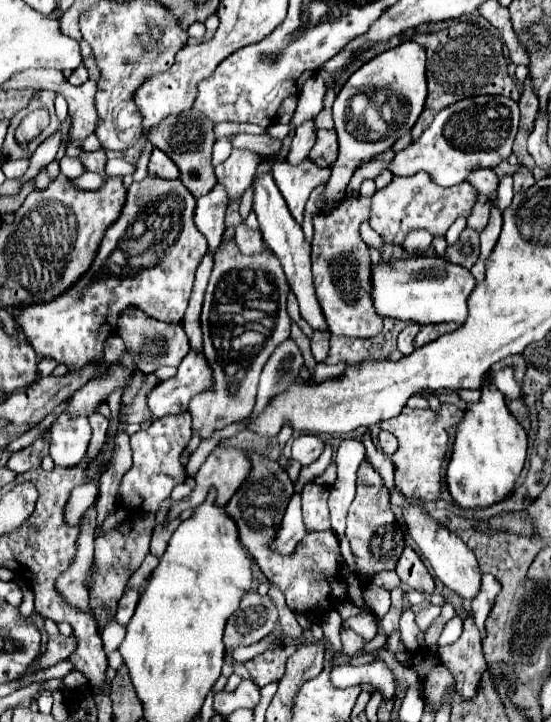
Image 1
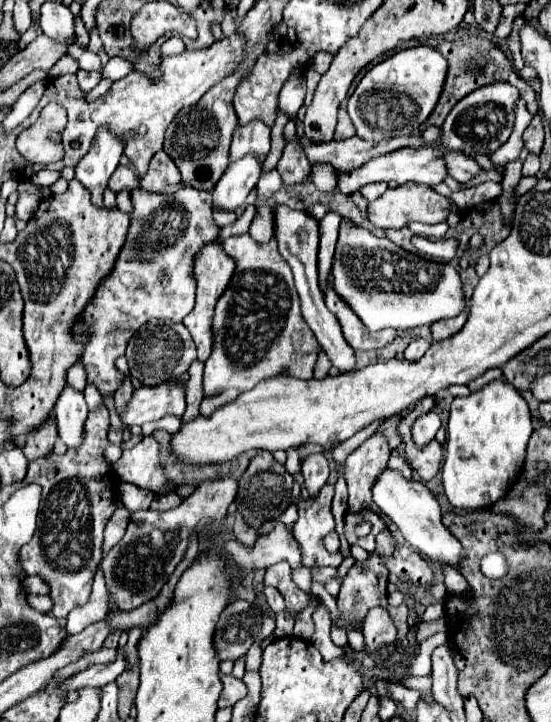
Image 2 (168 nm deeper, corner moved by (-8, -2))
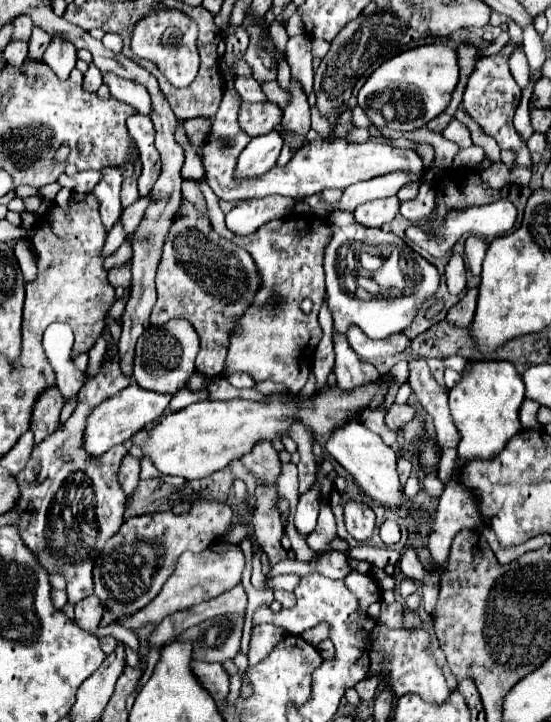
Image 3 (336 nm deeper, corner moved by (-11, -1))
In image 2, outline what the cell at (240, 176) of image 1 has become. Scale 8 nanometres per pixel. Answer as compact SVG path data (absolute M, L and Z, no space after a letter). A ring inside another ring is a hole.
M254 119L252 123L236 127L236 135L232 135L230 161L236 161L246 153L258 153L258 157L264 161L268 151L270 151L270 127L266 123Z

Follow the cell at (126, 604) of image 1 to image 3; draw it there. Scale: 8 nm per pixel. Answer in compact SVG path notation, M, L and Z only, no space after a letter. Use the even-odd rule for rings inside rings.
M193 502L183 514L167 510L125 520L103 548L103 554L99 554L99 562L95 562L95 596L105 604L101 626L145 608L173 574L177 558L185 550L205 550L211 542L225 536L231 528L231 516L231 508L225 502Z

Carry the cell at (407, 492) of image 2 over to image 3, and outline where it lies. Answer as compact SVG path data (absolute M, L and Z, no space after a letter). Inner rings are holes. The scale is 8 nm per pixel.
M351 422L351 426L343 426L343 430L335 430L335 434L329 436L325 450L355 478L357 486L369 498L373 498L377 504L385 508L391 508L395 504L399 508L405 508L407 516L413 518L417 528L421 528L423 508L403 494L403 484L399 480L399 470L397 470L397 454L387 444L383 444L379 434L367 430L361 422Z

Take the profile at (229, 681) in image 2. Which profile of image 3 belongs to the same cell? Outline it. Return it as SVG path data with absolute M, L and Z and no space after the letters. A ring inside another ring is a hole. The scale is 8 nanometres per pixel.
M193 662L193 672L215 700L225 700L229 694L229 674L221 664Z

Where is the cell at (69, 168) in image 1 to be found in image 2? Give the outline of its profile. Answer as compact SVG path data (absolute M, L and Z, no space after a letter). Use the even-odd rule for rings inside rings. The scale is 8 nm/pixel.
M100 129L88 155L82 157L76 165L76 179L90 191L92 203L96 203L96 207L104 207L102 195L108 187L112 171L116 171L118 167L122 151L124 147L120 139L106 129Z

